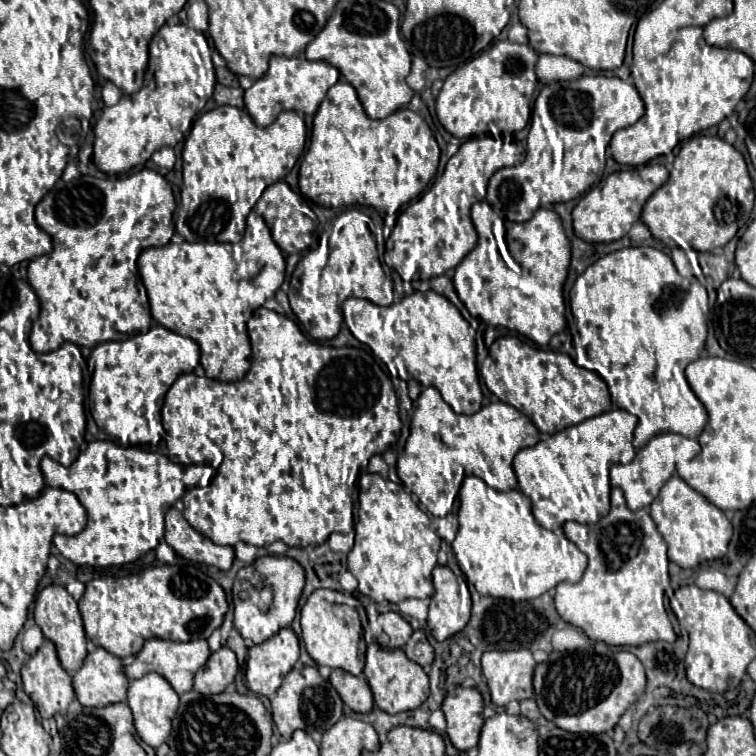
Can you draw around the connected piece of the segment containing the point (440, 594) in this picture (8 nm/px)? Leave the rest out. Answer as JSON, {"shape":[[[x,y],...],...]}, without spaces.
{"shape":[[[437,565],[433,569],[435,593],[429,603],[427,625],[437,641],[453,637],[469,623],[472,600],[465,580],[448,566]]]}

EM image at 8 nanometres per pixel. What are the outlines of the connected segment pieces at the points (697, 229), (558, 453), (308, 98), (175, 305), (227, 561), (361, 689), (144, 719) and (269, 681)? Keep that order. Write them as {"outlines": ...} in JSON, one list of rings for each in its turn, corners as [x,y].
{"outlines":[[[[695,135],[695,137],[691,137],[689,141],[685,141],[681,145],[681,149],[679,149],[679,153],[673,161],[669,181],[649,197],[649,201],[643,207],[641,219],[647,223],[653,237],[661,239],[667,247],[677,245],[671,237],[673,233],[677,233],[677,235],[683,235],[695,251],[709,251],[713,247],[727,245],[735,237],[735,233],[739,229],[739,225],[737,225],[739,207],[753,207],[754,199],[753,181],[749,177],[747,163],[745,163],[743,155],[733,145],[725,143],[719,137]]],[[[613,409],[549,435],[515,455],[513,469],[519,489],[531,499],[533,517],[541,527],[553,529],[565,521],[597,523],[609,513],[609,469],[615,463],[629,463],[633,459],[635,449],[631,441],[635,425],[635,415]]],[[[271,57],[267,73],[245,91],[245,109],[259,127],[267,127],[281,111],[297,111],[313,115],[323,101],[327,89],[339,81],[339,71],[325,61],[307,61],[301,57]]],[[[255,211],[249,213],[245,237],[239,243],[187,243],[185,241],[181,245],[167,243],[163,247],[151,247],[139,255],[137,269],[147,289],[153,319],[159,325],[169,327],[171,331],[177,331],[179,335],[197,341],[203,353],[201,365],[205,369],[205,375],[217,381],[243,379],[251,366],[252,350],[247,331],[249,316],[253,315],[257,307],[265,303],[265,299],[275,297],[275,291],[281,287],[285,277],[283,253],[275,247],[269,227],[261,219],[261,215],[257,215]]],[[[171,507],[165,515],[165,541],[185,559],[213,565],[217,569],[231,569],[235,553],[233,547],[223,547],[195,531],[183,517],[183,513]]],[[[333,669],[329,681],[341,695],[343,703],[355,713],[369,713],[373,709],[373,695],[363,677],[355,677],[343,669]]],[[[147,673],[145,677],[141,677],[137,681],[131,681],[127,703],[129,703],[129,707],[133,711],[133,717],[135,717],[137,735],[147,745],[151,745],[155,749],[161,743],[165,743],[165,739],[169,737],[169,731],[171,731],[169,711],[177,711],[177,707],[179,707],[179,695],[173,691],[169,681],[163,675],[159,675],[159,673]]],[[[281,629],[275,637],[265,643],[253,645],[247,653],[247,687],[257,693],[271,697],[283,677],[293,669],[299,659],[299,639],[291,629]]]]}

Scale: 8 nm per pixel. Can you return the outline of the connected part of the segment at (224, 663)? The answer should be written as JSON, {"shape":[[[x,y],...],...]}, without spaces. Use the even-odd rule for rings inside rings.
{"shape":[[[221,647],[215,651],[209,661],[197,671],[195,675],[195,691],[203,695],[217,695],[227,689],[235,681],[235,675],[239,671],[239,663],[235,653],[229,647]]]}

